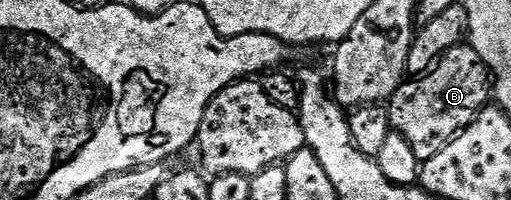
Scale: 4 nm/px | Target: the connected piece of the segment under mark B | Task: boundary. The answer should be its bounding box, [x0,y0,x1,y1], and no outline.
[387,46,490,161]

